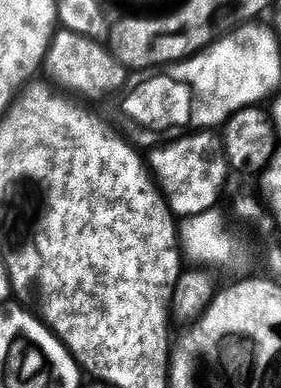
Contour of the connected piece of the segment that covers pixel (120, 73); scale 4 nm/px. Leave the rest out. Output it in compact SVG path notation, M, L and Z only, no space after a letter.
M64 27L60 28L47 52L45 73L47 69L48 75L46 76L68 94L78 95L80 98L111 97L114 93L121 92L123 84L129 77L129 71L104 44L101 46L98 43L94 36L75 33Z

